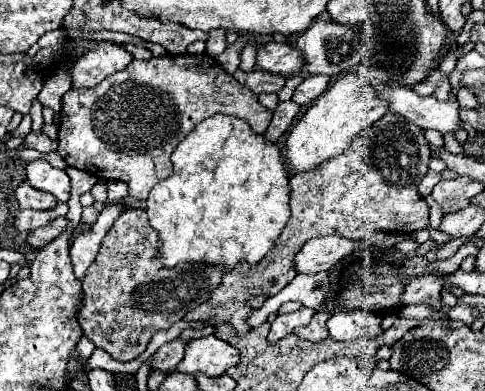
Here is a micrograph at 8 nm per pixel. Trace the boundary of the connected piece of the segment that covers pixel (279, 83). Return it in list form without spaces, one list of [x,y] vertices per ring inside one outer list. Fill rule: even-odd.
[[[238,69],[234,73],[234,79],[238,83],[250,87],[256,95],[260,95],[260,93],[278,93],[286,83],[286,79],[282,75],[266,73],[262,69],[254,69],[250,73],[244,73],[242,69]]]

